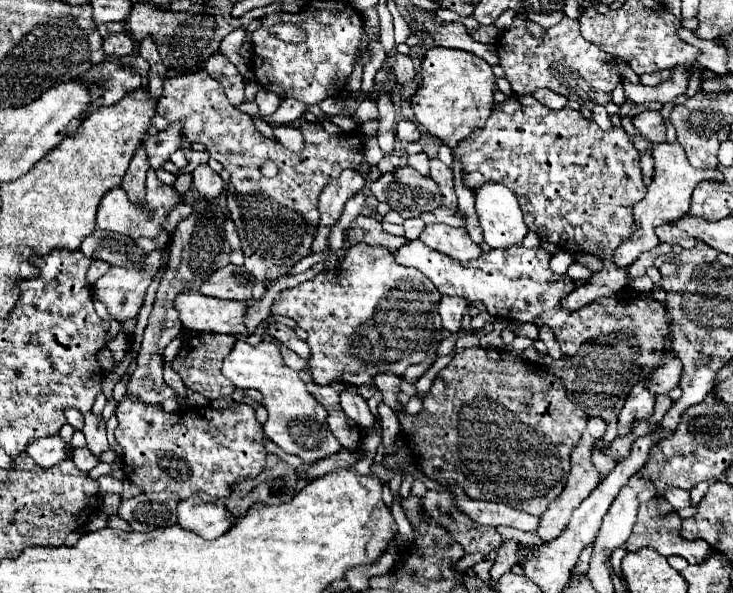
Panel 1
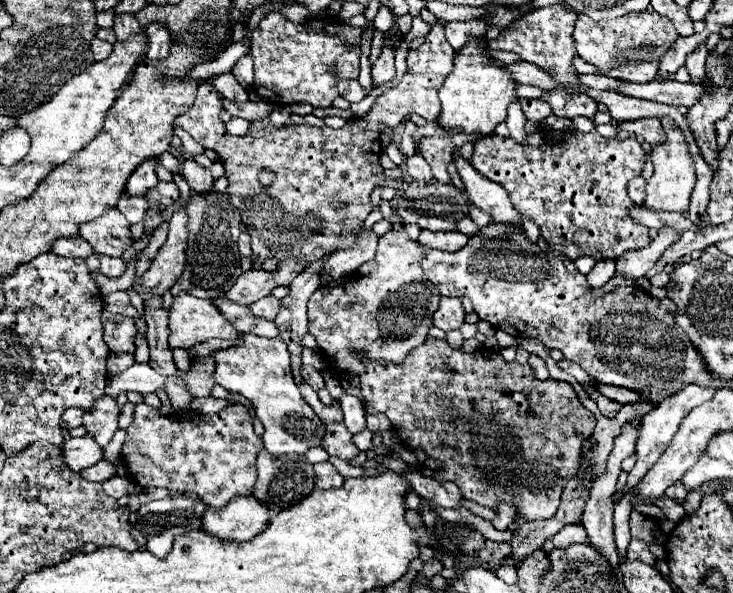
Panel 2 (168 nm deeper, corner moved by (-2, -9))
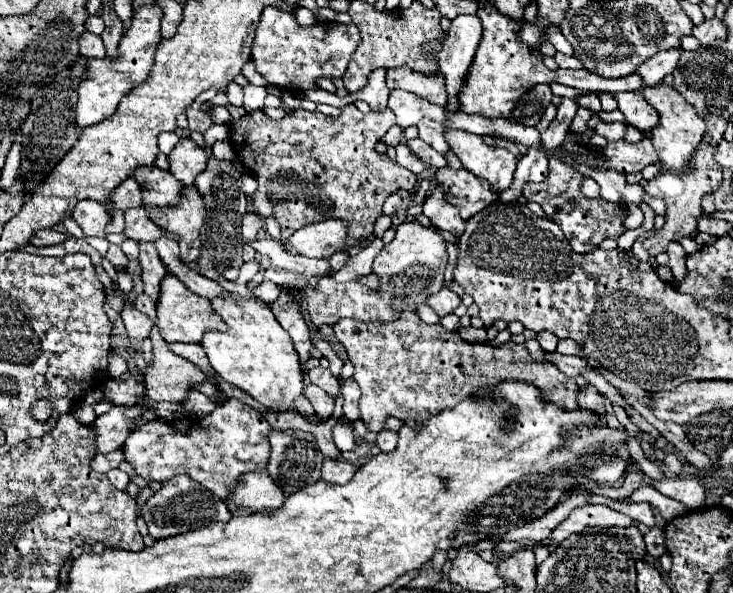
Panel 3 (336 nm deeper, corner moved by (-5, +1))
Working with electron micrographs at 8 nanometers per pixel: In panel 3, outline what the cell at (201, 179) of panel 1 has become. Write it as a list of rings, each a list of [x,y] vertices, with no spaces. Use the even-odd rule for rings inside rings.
[[[181,139],[169,153],[169,171],[185,185],[193,185],[195,177],[207,169],[209,155],[193,139]]]

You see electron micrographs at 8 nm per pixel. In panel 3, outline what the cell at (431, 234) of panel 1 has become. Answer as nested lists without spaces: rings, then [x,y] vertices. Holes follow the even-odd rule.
[[[435,187],[423,203],[423,215],[429,217],[435,227],[449,231],[455,237],[459,237],[465,229],[465,221],[461,219],[459,211],[443,199],[443,191],[439,187]]]

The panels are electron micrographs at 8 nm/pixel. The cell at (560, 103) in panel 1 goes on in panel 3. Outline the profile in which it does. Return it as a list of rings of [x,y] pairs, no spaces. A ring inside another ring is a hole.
[[[535,85],[535,89],[531,89],[527,95],[523,95],[519,99],[519,105],[515,107],[515,111],[511,113],[513,117],[521,119],[525,125],[535,127],[541,119],[541,115],[545,113],[545,109],[551,103],[551,89],[549,85]]]

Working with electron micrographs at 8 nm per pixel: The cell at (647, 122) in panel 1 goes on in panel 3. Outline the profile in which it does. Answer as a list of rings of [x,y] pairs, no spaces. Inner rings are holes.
[[[627,91],[613,95],[619,103],[619,111],[625,115],[627,123],[641,129],[643,133],[651,133],[651,129],[659,121],[659,113],[645,101],[641,91]]]

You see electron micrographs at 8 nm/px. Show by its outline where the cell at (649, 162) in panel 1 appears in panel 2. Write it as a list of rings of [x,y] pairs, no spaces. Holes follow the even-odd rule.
[[[634,177],[628,183],[628,197],[638,205],[644,203],[644,187],[646,187],[646,179],[644,177]]]

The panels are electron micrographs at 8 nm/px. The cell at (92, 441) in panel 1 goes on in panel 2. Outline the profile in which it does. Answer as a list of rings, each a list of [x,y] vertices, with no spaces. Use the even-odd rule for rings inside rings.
[[[104,395],[92,405],[90,411],[86,411],[84,427],[88,433],[94,435],[96,441],[100,441],[102,447],[106,447],[112,435],[118,431],[118,415],[120,415],[120,407],[116,399]]]

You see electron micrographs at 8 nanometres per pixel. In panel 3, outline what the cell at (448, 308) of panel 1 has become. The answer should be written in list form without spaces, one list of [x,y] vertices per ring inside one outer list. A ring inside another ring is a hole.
[[[443,287],[439,293],[427,297],[427,305],[439,315],[439,317],[445,317],[447,313],[453,313],[455,307],[461,305],[461,297],[457,293],[453,293],[451,289]]]

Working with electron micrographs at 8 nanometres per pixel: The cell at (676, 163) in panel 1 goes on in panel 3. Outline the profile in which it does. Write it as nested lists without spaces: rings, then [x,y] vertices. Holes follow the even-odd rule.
[[[659,85],[659,87],[647,87],[643,89],[645,99],[657,109],[659,113],[659,125],[651,131],[651,141],[659,153],[659,161],[661,161],[661,169],[665,171],[675,171],[679,173],[679,169],[687,169],[687,161],[695,155],[695,149],[699,147],[701,139],[703,139],[703,129],[705,129],[705,121],[695,113],[695,107],[689,105],[673,87],[669,85]]]

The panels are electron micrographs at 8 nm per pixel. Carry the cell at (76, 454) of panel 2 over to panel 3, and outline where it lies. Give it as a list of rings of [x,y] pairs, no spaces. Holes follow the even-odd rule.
[[[133,405],[131,409],[113,407],[109,413],[99,415],[91,425],[91,433],[95,435],[97,453],[109,453],[113,449],[119,449],[123,441],[129,435],[133,419],[141,417],[143,409],[139,405]]]

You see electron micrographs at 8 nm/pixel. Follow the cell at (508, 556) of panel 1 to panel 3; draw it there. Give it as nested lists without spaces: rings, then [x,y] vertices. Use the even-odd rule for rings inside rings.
[[[587,387],[579,391],[579,409],[587,409],[591,413],[595,413],[599,419],[605,419],[605,405],[603,405],[603,397],[597,393],[595,387]]]

